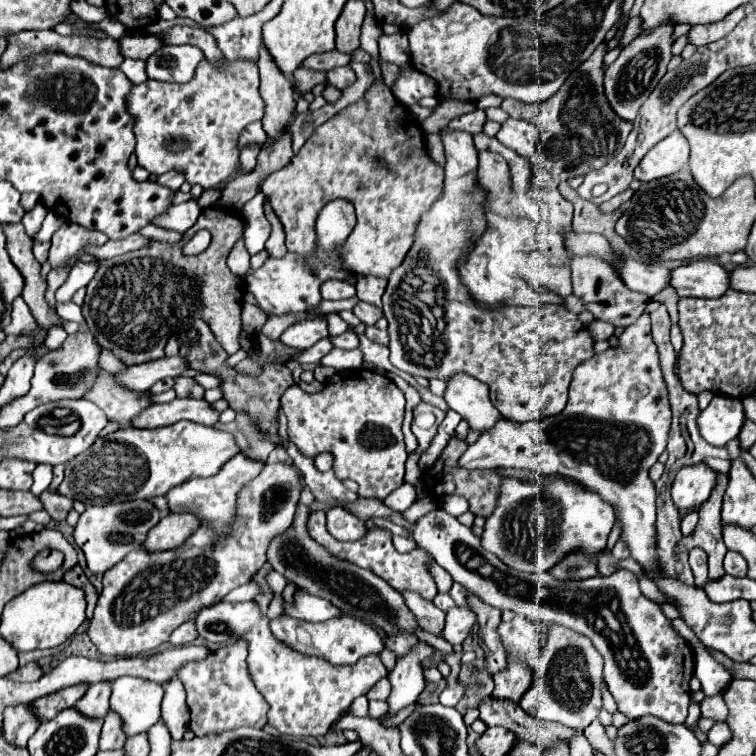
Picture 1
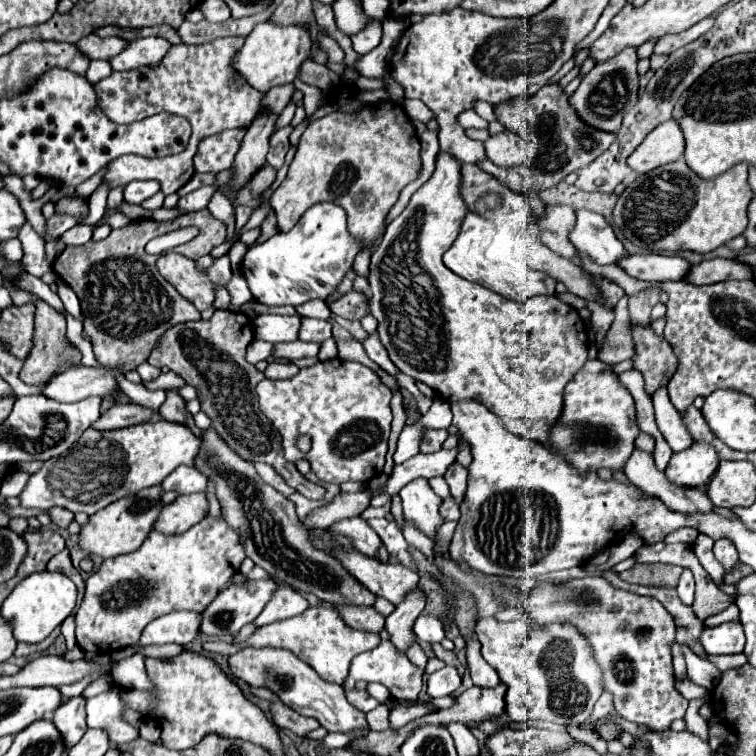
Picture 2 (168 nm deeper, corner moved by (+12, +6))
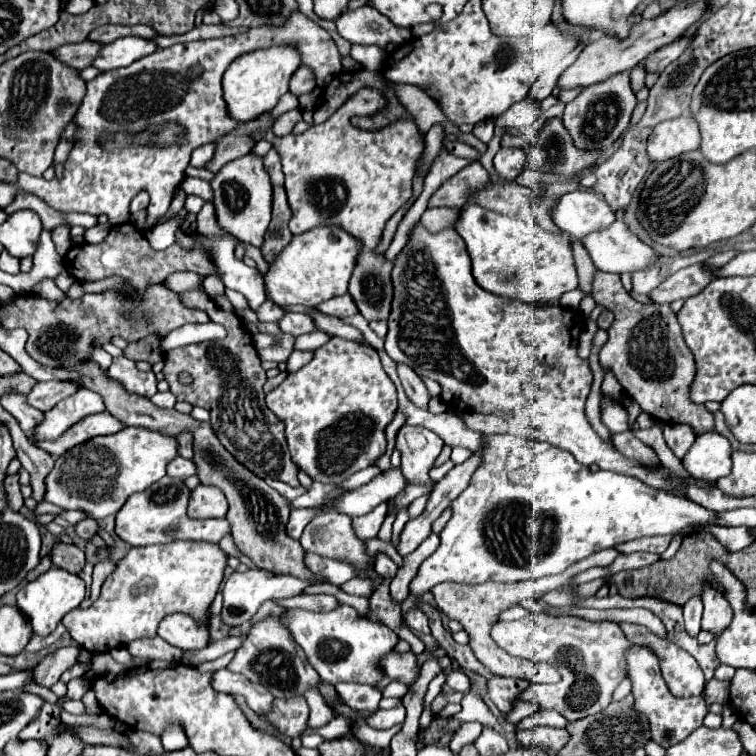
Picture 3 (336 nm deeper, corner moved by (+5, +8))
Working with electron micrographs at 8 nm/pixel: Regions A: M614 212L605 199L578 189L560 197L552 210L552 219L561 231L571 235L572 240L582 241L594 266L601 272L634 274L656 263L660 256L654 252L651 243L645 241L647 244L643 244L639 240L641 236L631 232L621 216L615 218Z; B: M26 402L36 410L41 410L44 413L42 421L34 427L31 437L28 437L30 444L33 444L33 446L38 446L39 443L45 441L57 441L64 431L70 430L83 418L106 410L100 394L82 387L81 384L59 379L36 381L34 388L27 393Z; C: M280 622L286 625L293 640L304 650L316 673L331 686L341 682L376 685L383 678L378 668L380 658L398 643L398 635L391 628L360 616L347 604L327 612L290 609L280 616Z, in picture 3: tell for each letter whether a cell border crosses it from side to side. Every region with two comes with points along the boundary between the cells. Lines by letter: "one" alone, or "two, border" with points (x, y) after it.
A: two, border (617, 218), (605, 229), (588, 233), (582, 241)
B: two, border (82, 387), (62, 399), (43, 412)
C: one

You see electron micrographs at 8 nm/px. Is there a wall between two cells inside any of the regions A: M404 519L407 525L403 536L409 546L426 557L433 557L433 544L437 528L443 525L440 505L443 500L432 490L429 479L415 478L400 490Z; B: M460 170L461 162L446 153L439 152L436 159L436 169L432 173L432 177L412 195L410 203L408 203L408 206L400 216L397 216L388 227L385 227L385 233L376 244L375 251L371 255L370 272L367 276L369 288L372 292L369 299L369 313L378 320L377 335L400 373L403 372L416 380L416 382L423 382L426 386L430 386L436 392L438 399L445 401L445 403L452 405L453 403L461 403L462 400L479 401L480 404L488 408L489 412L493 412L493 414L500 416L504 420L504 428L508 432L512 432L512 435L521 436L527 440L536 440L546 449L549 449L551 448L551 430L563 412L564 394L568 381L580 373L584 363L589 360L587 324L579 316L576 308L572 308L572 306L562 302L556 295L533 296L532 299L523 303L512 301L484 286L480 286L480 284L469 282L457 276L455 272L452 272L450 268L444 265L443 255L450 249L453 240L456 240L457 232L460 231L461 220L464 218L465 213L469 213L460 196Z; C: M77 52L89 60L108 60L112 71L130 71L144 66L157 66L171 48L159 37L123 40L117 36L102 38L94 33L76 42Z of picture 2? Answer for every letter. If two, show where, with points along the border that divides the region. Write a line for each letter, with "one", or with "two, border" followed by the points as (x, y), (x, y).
A: two, border (407, 523), (413, 523), (433, 540)
B: one
C: two, border (128, 41), (123, 48), (107, 59)

